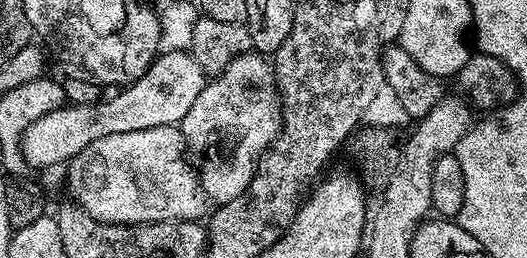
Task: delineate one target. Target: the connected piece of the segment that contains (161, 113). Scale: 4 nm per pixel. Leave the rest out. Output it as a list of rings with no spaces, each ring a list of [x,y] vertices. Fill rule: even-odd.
[[[187,50],[166,51],[160,53],[147,68],[139,80],[135,80],[131,85],[118,89],[114,98],[100,100],[89,106],[75,106],[66,104],[55,112],[49,112],[47,116],[39,116],[21,141],[21,155],[25,158],[26,167],[32,166],[57,166],[68,163],[87,144],[99,140],[103,136],[115,136],[115,132],[139,132],[139,128],[159,128],[160,126],[177,126],[191,112],[191,104],[195,104],[195,99],[199,97],[199,92],[203,92],[207,81],[207,75],[199,64],[195,64],[192,54]]]

